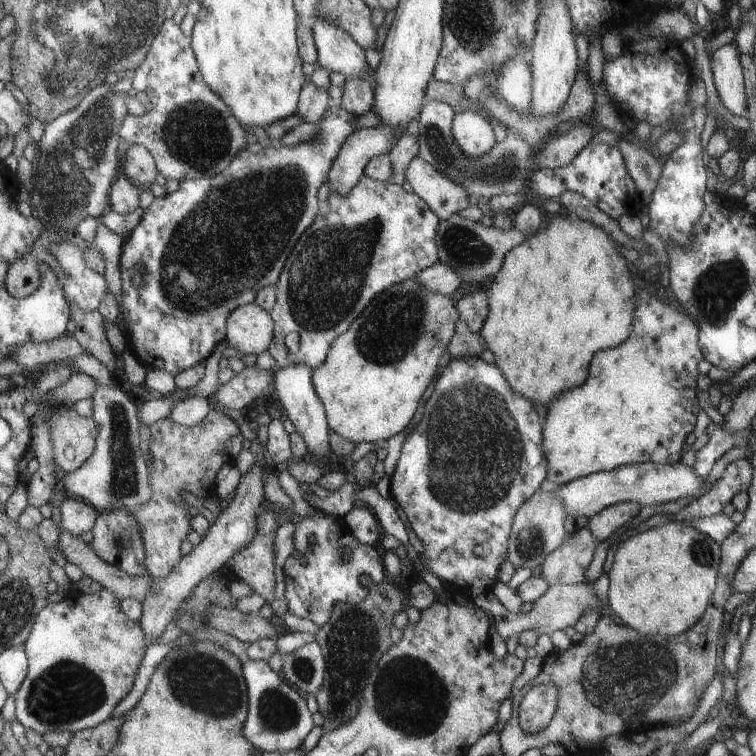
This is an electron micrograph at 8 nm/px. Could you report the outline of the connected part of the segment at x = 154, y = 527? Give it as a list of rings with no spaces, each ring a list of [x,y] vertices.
[[[210,409],[193,427],[179,425],[166,417],[153,422],[149,429],[153,495],[129,513],[141,528],[148,573],[152,577],[166,578],[181,562],[180,544],[192,527],[190,516],[186,514],[188,505],[182,502],[180,494],[186,488],[186,492],[203,500],[211,496],[210,490],[216,488],[212,482],[216,480],[220,466],[236,460],[236,454],[242,450],[242,434],[236,430],[236,422],[232,418],[216,409]]]

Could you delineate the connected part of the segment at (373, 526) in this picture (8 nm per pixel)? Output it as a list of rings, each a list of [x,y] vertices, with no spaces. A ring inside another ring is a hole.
[[[354,506],[344,520],[358,541],[367,545],[379,546],[383,536],[382,528],[371,509]]]

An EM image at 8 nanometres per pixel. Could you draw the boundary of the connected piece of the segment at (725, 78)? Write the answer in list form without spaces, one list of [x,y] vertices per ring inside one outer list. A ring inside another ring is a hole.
[[[733,43],[718,48],[711,56],[713,80],[722,104],[736,116],[747,116],[747,96],[741,52]]]

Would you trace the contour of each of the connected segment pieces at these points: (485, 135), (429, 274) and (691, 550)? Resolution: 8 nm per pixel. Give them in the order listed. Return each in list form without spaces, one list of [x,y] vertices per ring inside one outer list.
[[[474,110],[456,114],[453,119],[453,137],[467,157],[478,158],[492,150],[496,144],[494,128]]]
[[[444,263],[426,267],[417,274],[417,281],[430,292],[450,296],[462,283],[457,273]]]
[[[668,519],[662,525],[623,540],[609,571],[609,605],[626,625],[645,635],[681,635],[705,614],[717,588],[720,546],[713,537],[688,523]]]

